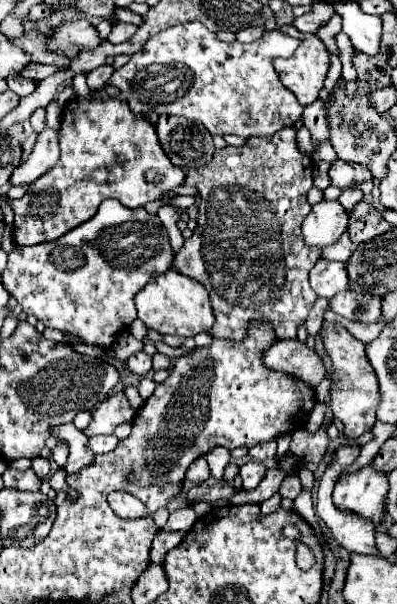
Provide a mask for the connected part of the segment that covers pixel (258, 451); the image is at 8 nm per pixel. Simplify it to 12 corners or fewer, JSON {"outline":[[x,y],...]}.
{"outline":[[277,441],[259,443],[249,449],[249,457],[257,461],[273,459]]}

